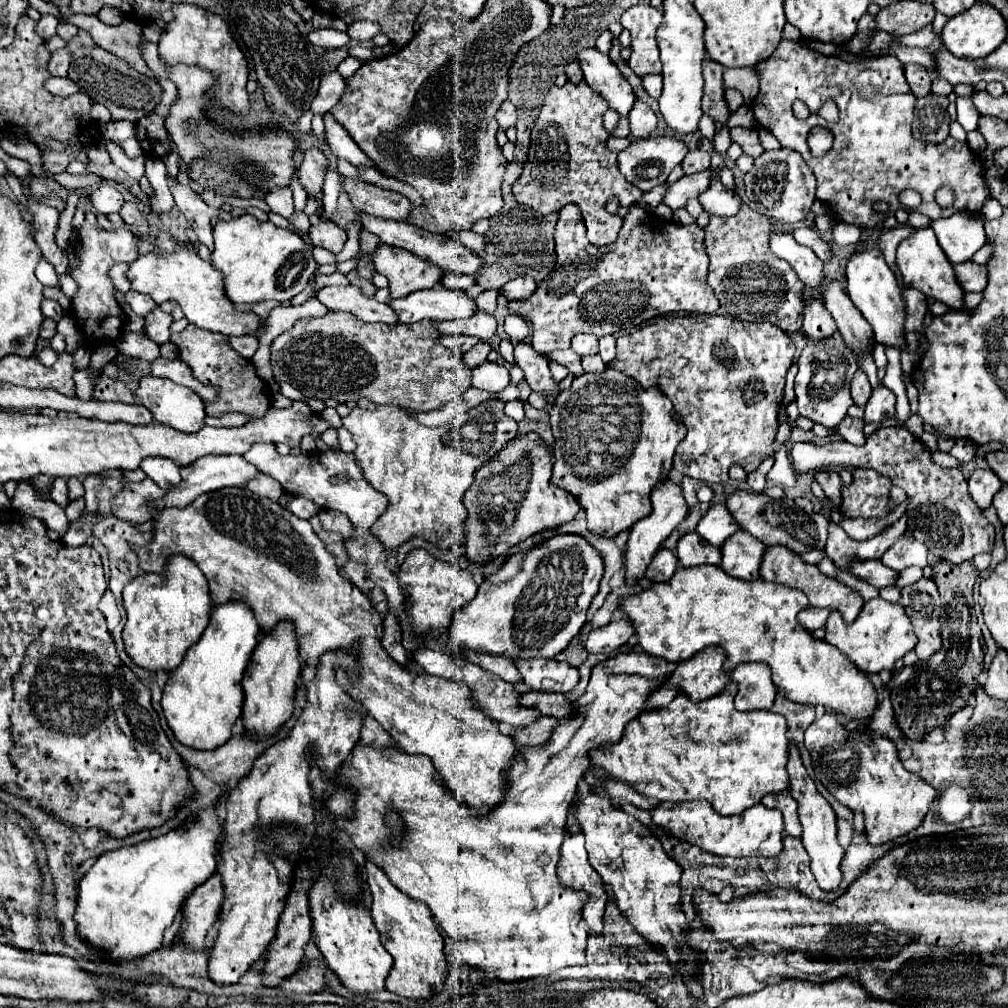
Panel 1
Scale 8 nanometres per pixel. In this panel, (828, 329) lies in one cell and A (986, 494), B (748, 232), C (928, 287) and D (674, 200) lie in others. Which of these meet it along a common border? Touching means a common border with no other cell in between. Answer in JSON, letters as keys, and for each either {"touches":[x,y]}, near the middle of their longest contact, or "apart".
{"A":"apart","B":{"touches":[802,315]},"C":"apart","D":"apart"}

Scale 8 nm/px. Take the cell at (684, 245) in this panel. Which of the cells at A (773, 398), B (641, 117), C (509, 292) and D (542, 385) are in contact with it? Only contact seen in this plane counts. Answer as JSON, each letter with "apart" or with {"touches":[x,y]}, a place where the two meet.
{"A":{"touches":[702,316]},"B":"apart","C":{"touches":[524,299]},"D":{"touches":[536,351]}}

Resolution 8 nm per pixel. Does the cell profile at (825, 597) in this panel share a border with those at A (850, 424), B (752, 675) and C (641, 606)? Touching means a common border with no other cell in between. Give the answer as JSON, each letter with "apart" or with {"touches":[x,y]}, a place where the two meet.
{"A":"apart","B":"apart","C":{"touches":[797,589]}}

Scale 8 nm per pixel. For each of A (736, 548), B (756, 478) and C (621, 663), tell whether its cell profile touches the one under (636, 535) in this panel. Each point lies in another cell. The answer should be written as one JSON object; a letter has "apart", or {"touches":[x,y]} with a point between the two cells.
{"A":"apart","B":"apart","C":"apart"}

